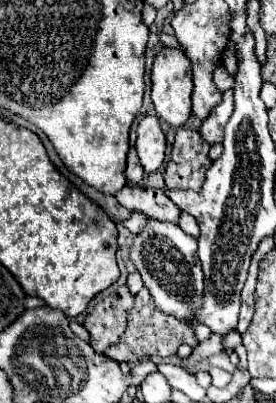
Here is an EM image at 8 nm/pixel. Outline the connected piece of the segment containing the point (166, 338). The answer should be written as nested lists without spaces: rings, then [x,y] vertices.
[[[143,287],[143,289],[135,295],[135,307],[131,309],[129,323],[127,323],[127,329],[125,329],[123,337],[119,339],[117,345],[109,347],[109,349],[105,351],[105,355],[111,357],[111,359],[115,359],[115,361],[137,363],[137,361],[147,359],[147,357],[153,357],[153,355],[157,355],[157,357],[175,355],[175,353],[177,353],[177,347],[179,347],[181,343],[187,343],[187,345],[195,347],[199,341],[197,341],[197,337],[193,335],[193,331],[191,331],[185,323],[177,321],[175,317],[169,317],[169,315],[161,313],[161,311],[153,305],[153,297],[151,297],[149,289]]]

